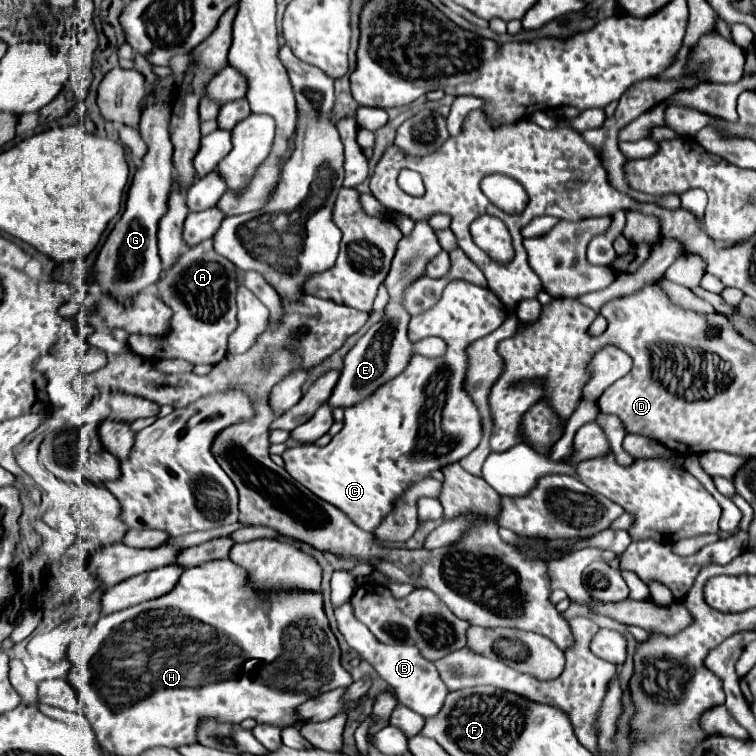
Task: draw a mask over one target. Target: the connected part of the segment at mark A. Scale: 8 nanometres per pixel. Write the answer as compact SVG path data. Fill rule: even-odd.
M204 240L192 246L180 256L176 266L166 270L166 276L158 282L160 298L172 306L174 316L166 336L136 336L132 334L128 344L132 352L142 358L184 358L192 364L218 364L226 356L228 336L236 328L236 266L224 256L216 254L212 240Z

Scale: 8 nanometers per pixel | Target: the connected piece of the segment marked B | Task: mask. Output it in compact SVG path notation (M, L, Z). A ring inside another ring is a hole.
M346 600L342 606L336 608L336 620L338 620L338 628L344 634L346 642L366 660L374 666L374 670L396 690L398 702L402 706L408 706L410 710L414 710L416 714L430 718L436 716L440 712L440 706L444 706L444 698L448 696L448 688L444 686L444 682L440 680L440 674L436 670L436 666L432 662L428 662L416 646L406 646L406 644L396 644L396 646L384 646L380 644L374 634L356 620L356 616L352 616L352 604L350 600Z

